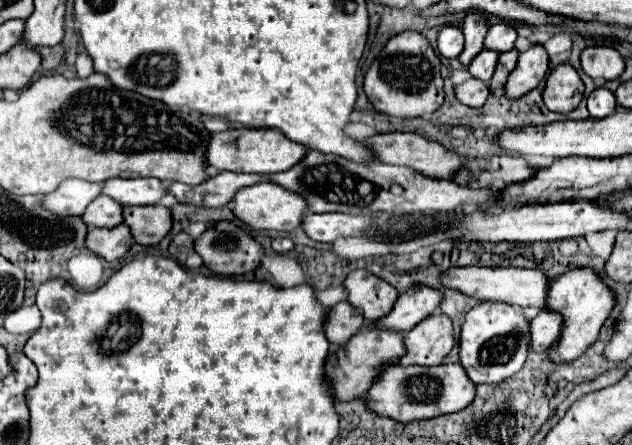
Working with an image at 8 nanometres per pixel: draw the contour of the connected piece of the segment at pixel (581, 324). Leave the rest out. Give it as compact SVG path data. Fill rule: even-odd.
M575 268L553 280L547 292L547 306L563 316L563 334L549 352L549 358L555 362L571 362L597 340L603 322L615 306L615 292L591 268Z

